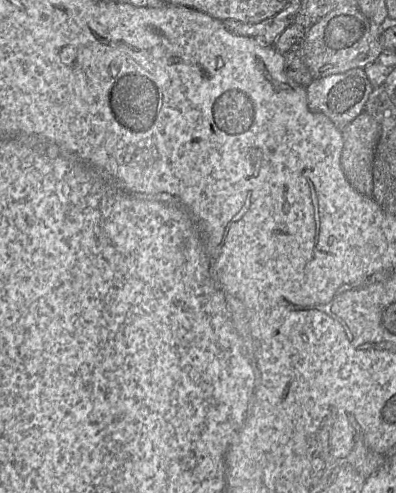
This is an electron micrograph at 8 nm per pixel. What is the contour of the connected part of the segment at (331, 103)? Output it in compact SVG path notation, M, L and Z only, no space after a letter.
M363 68L351 69L344 73L313 80L307 87L308 107L310 111L328 117L342 131L364 112L366 102L373 89Z

